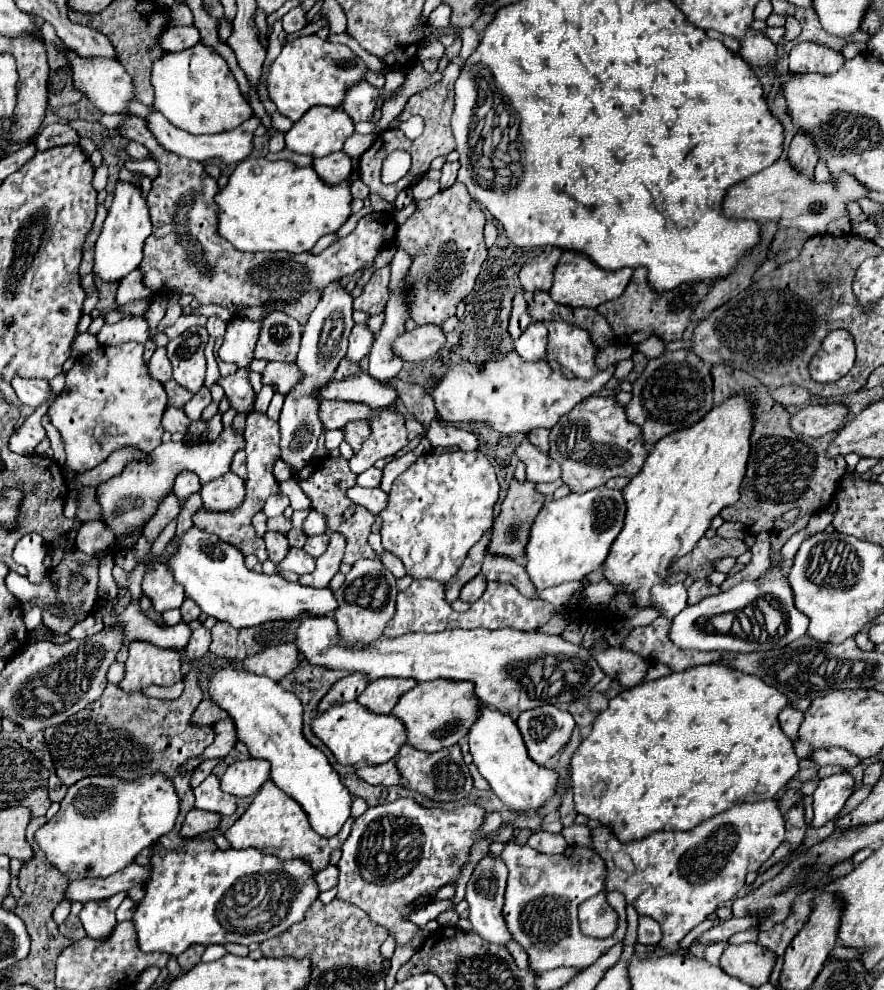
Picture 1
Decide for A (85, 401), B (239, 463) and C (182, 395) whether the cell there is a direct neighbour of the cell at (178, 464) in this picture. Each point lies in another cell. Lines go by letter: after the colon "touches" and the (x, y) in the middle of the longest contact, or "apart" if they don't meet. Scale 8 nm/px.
A: touches (155, 449)
B: touches (234, 456)
C: apart

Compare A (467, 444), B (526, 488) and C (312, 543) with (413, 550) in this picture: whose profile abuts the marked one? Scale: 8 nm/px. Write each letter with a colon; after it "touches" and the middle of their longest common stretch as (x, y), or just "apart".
A: touches (456, 449)
B: touches (493, 521)
C: apart

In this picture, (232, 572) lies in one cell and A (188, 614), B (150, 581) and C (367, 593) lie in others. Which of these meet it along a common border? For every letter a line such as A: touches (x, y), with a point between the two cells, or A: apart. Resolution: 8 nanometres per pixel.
A: touches (195, 602)
B: touches (174, 577)
C: touches (337, 603)

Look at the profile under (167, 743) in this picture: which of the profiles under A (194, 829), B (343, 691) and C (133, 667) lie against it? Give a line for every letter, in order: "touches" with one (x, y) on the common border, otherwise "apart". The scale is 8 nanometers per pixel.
A: touches (183, 819)
B: apart
C: touches (128, 692)

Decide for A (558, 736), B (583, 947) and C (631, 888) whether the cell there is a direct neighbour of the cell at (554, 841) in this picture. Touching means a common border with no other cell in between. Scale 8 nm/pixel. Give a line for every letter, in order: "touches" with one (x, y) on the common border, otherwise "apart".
A: apart
B: touches (543, 852)
C: apart

